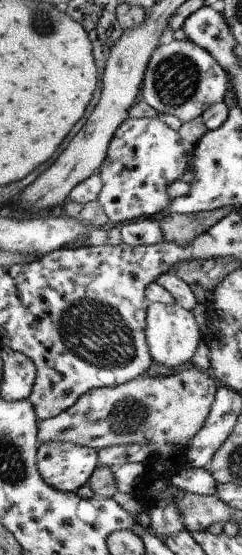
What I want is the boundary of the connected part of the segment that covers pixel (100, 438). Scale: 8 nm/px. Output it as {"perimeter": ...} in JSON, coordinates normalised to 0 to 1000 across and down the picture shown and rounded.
{"perimeter":[[[810,659],[698,677],[620,679],[591,674],[521,690],[388,699],[314,728],[207,757],[161,760],[161,795],[269,795],[417,811],[463,804],[570,800],[653,818],[669,834],[640,834],[616,865],[686,863],[727,843],[769,843],[773,809],[839,773],[872,742],[905,690],[855,667]]]}

